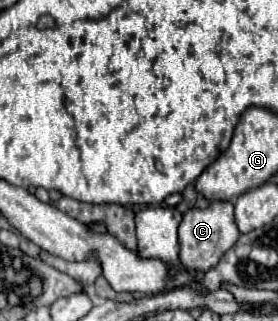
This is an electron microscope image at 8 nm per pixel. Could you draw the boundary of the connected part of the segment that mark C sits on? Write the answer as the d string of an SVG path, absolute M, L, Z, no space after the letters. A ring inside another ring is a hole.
M212 202L206 210L192 208L184 214L182 224L178 228L178 242L180 242L180 260L186 270L192 272L206 272L222 258L224 252L228 252L236 240L242 236L234 222L234 206L230 202Z

